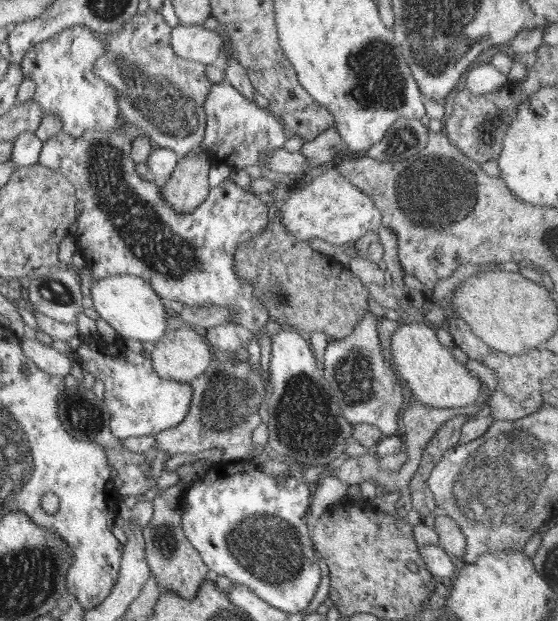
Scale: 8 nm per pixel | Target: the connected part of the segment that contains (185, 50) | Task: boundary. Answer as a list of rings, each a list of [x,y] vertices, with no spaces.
[[[179,24],[172,29],[170,42],[178,56],[207,66],[220,60],[222,39],[220,34],[202,25]]]

